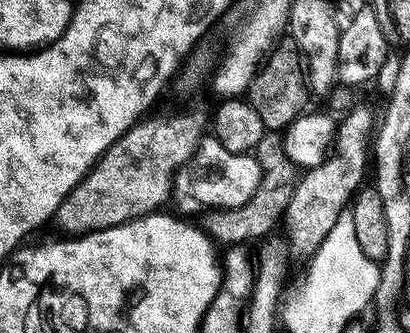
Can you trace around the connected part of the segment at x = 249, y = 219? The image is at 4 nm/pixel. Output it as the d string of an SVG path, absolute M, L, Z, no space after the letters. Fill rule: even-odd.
M267 133L258 142L256 149L254 150L254 156L260 162L262 177L261 184L259 185L257 192L250 197L250 201L240 208L226 208L224 210L208 209L203 213L204 220L202 220L202 226L206 234L220 245L248 245L251 239L255 241L263 240L265 237L273 234L277 230L276 226L281 226L282 220L285 218L288 206L290 205L290 197L294 193L296 188L296 180L298 178L298 168L289 162L284 153L284 146L279 134Z

